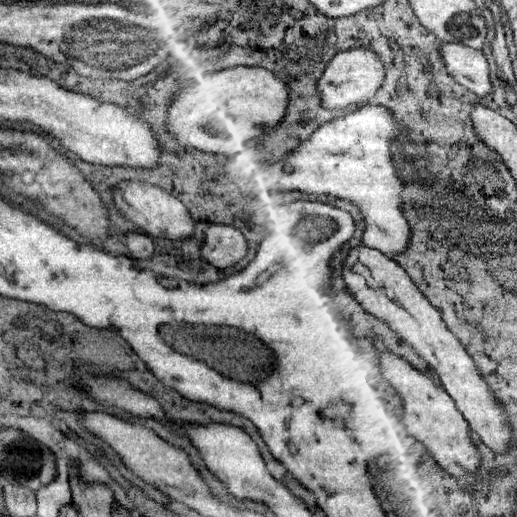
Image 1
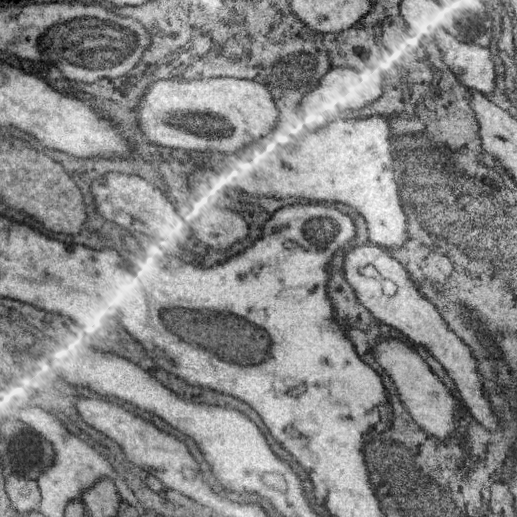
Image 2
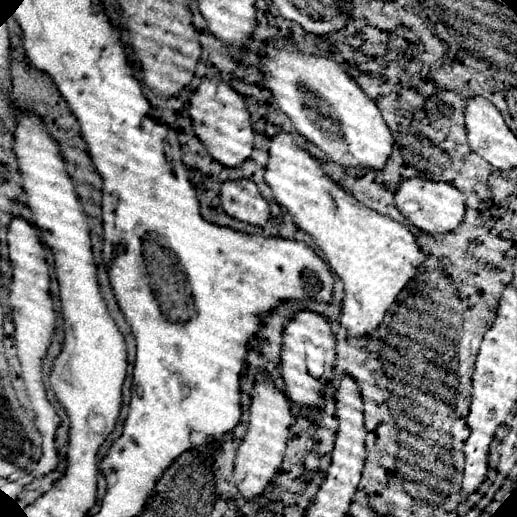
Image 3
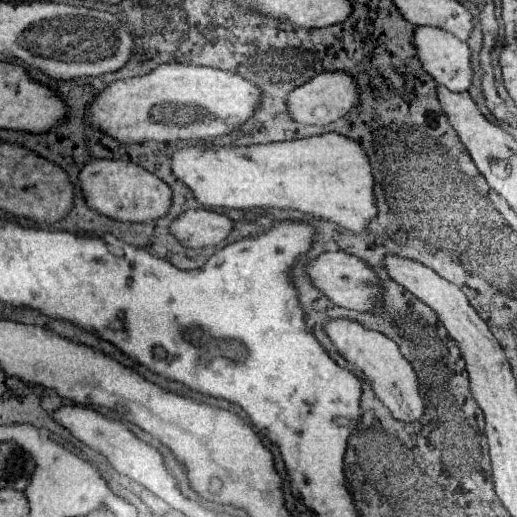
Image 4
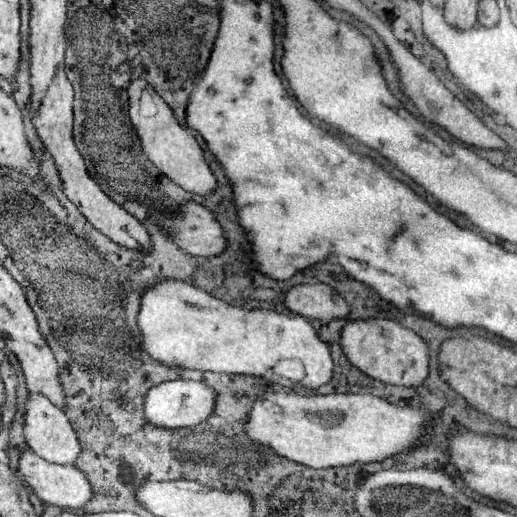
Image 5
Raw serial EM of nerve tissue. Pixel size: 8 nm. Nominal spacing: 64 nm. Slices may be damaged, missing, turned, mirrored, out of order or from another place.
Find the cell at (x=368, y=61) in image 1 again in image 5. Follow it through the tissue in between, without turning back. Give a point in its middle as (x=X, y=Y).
(x=180, y=403)

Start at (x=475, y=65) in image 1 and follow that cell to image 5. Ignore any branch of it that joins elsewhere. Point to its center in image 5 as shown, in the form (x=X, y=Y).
(x=46, y=430)

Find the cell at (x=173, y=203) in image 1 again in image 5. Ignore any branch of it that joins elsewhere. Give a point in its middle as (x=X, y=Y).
(x=388, y=352)

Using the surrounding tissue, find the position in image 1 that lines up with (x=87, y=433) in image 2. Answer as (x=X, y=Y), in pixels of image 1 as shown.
(x=84, y=447)

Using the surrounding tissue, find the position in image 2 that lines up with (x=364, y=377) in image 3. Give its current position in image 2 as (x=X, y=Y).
(x=424, y=254)

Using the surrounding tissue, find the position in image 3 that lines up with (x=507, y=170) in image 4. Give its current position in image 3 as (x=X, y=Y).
(x=491, y=383)

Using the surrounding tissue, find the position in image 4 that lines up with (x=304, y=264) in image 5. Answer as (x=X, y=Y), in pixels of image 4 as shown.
(x=213, y=261)

